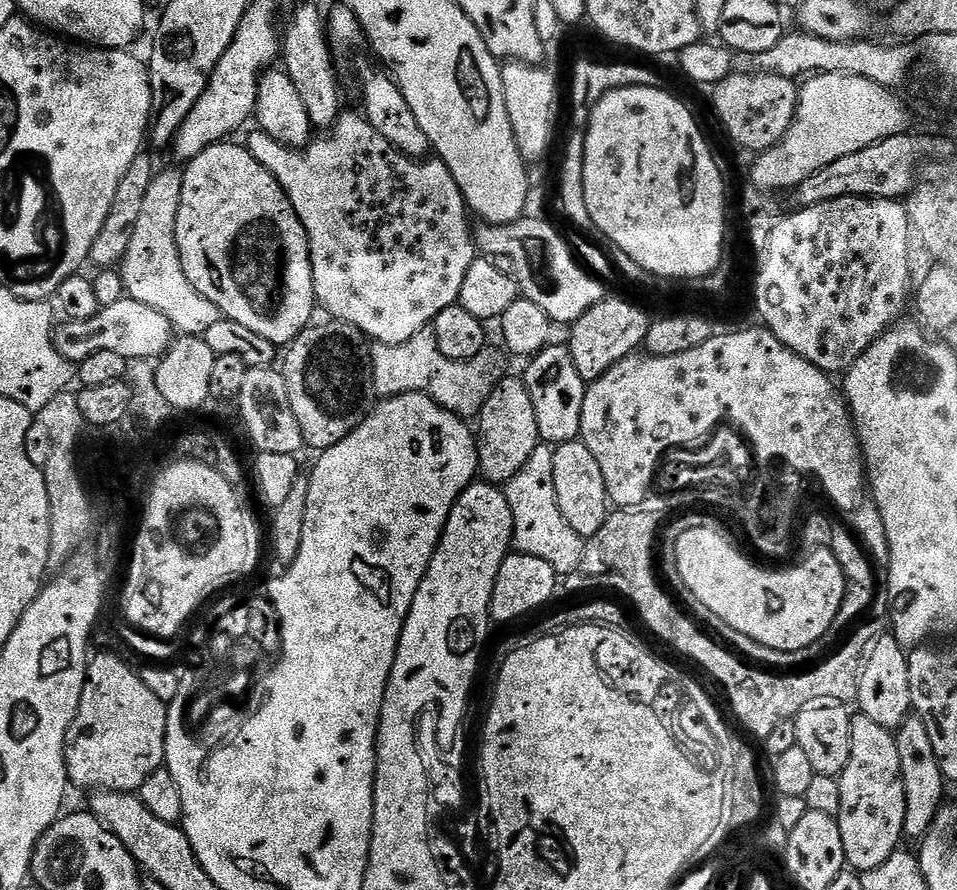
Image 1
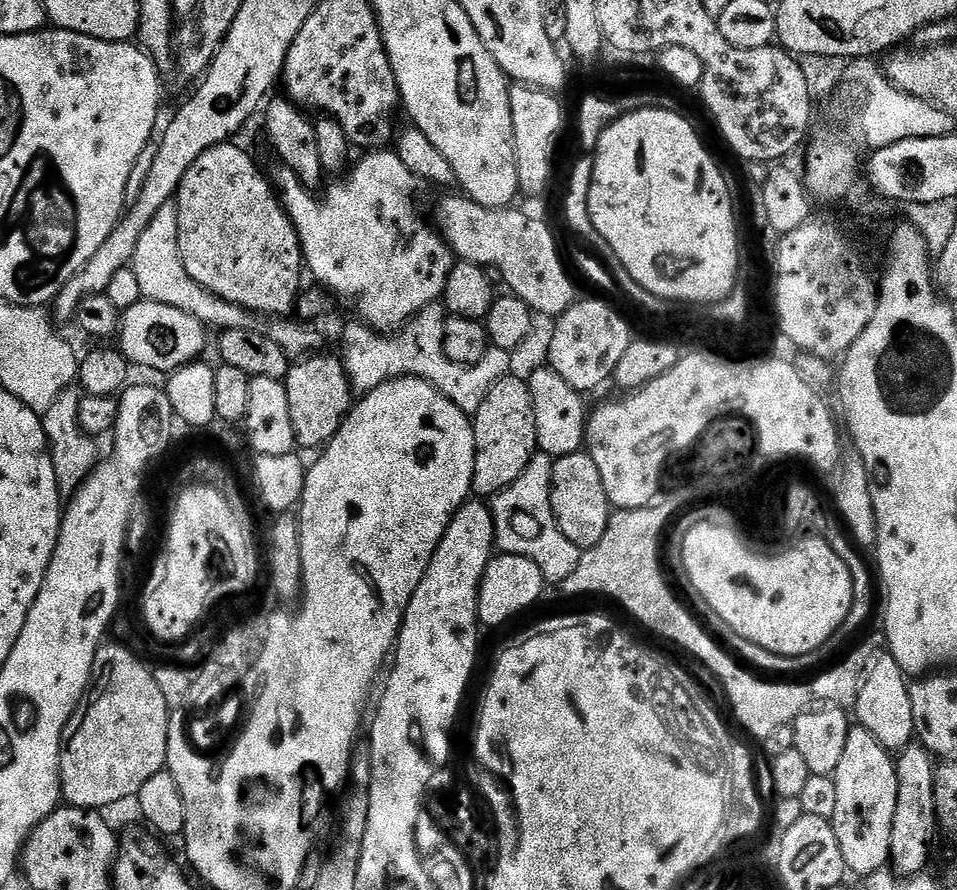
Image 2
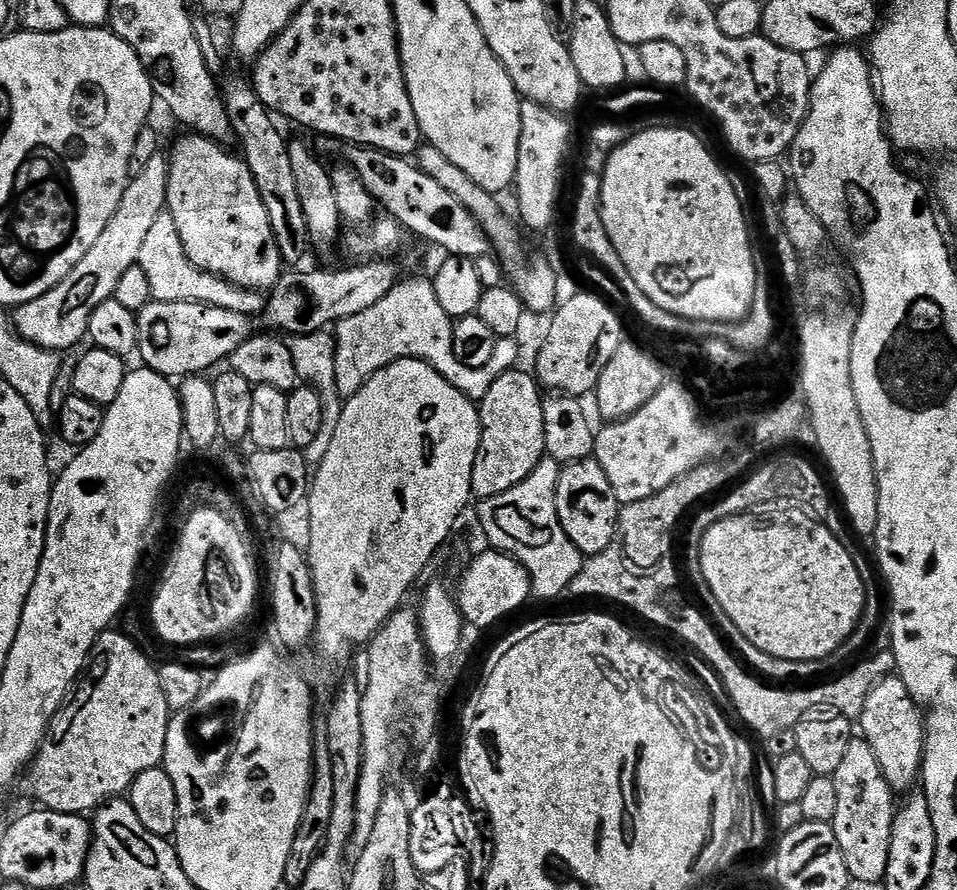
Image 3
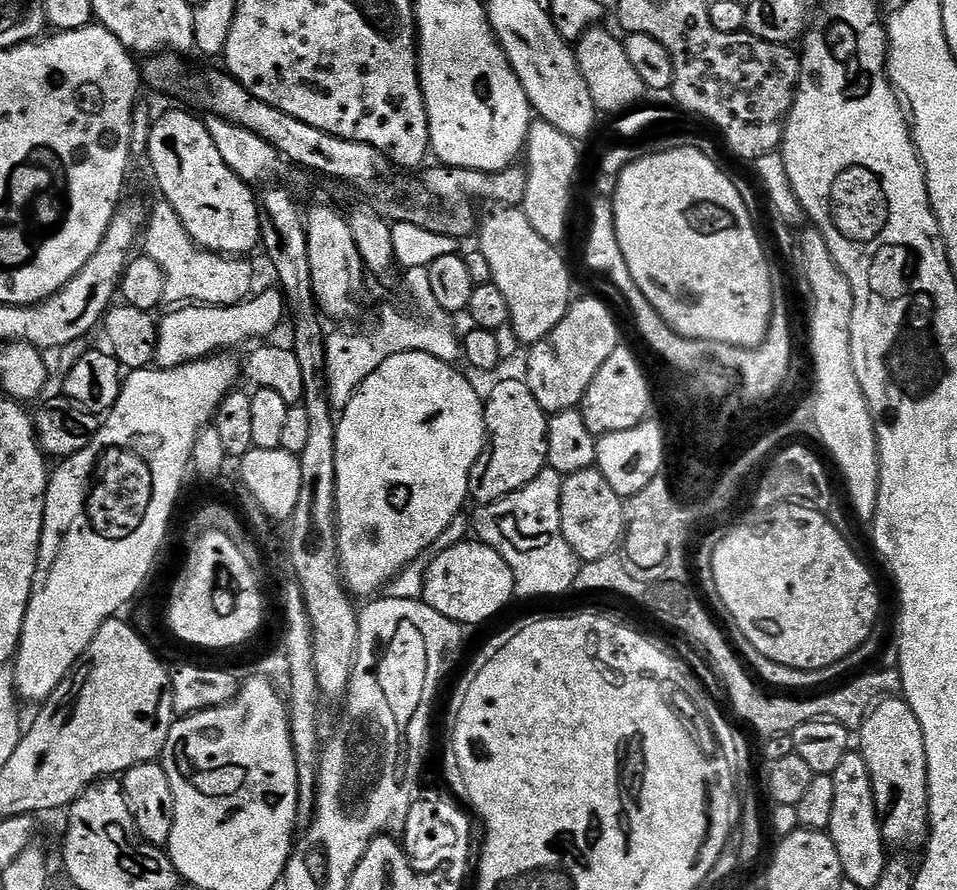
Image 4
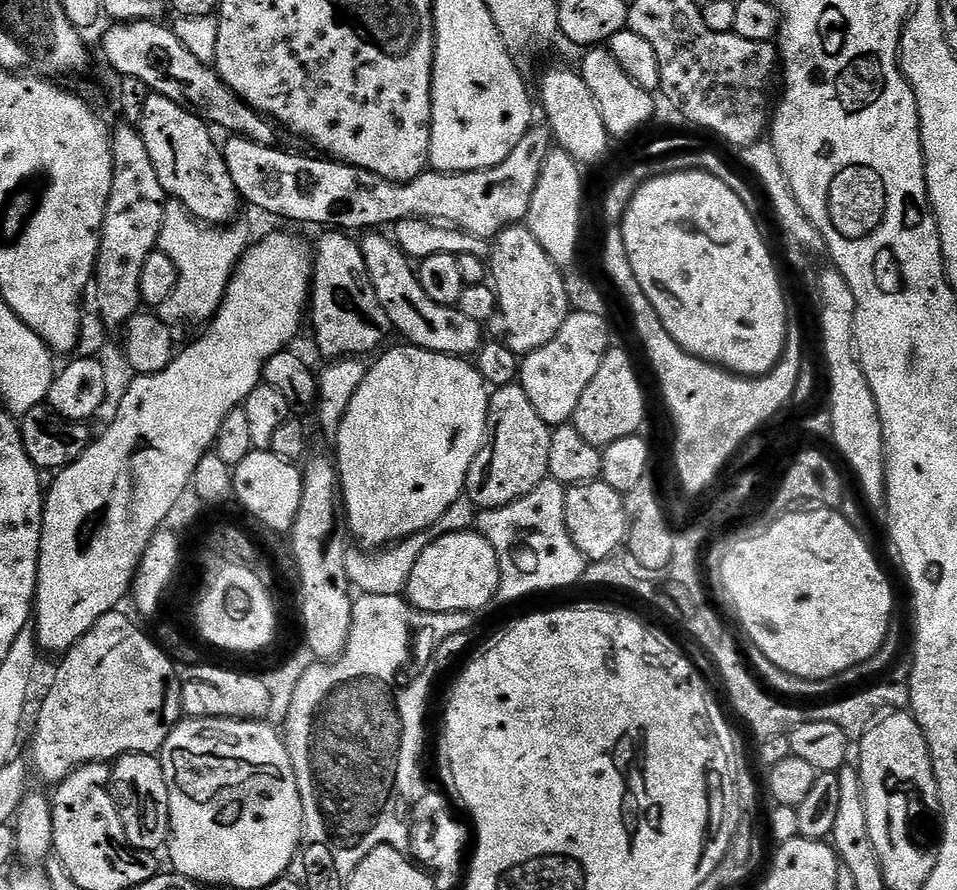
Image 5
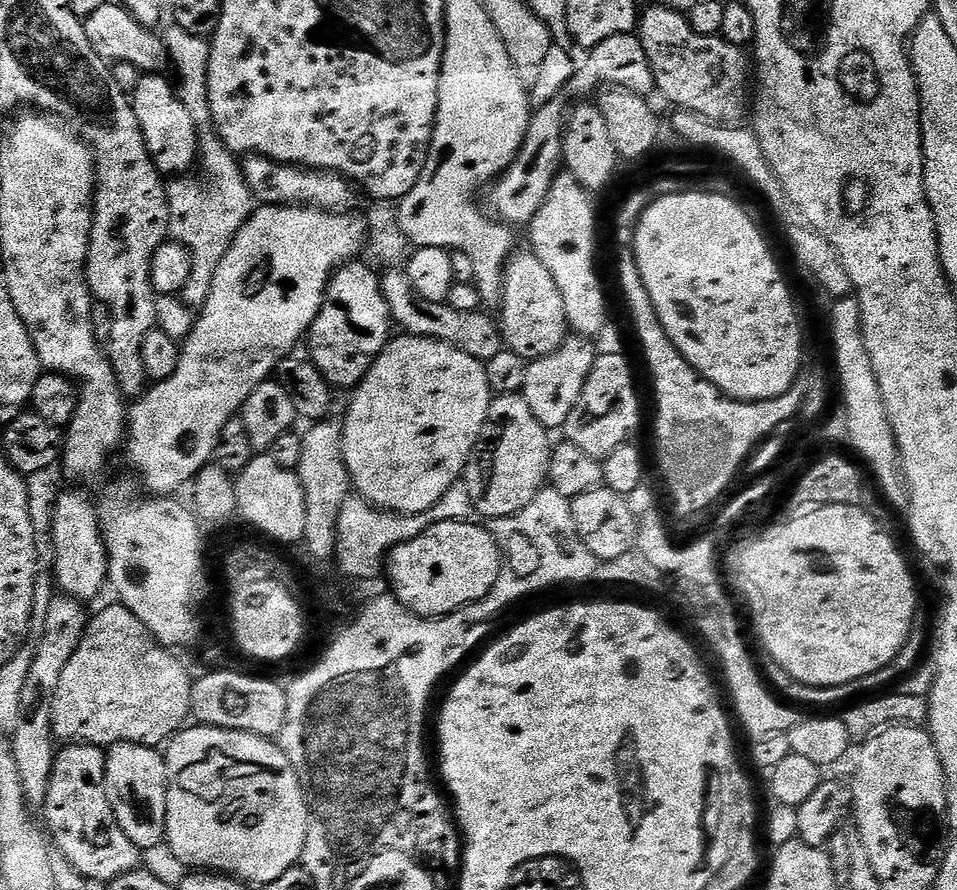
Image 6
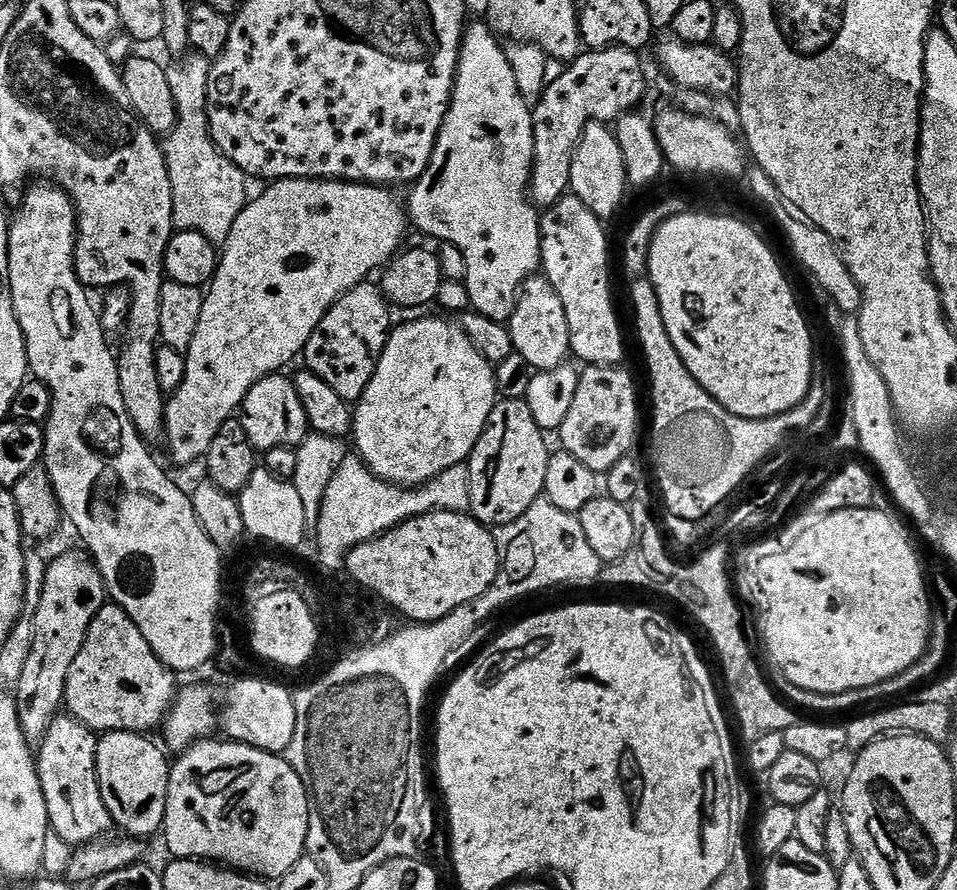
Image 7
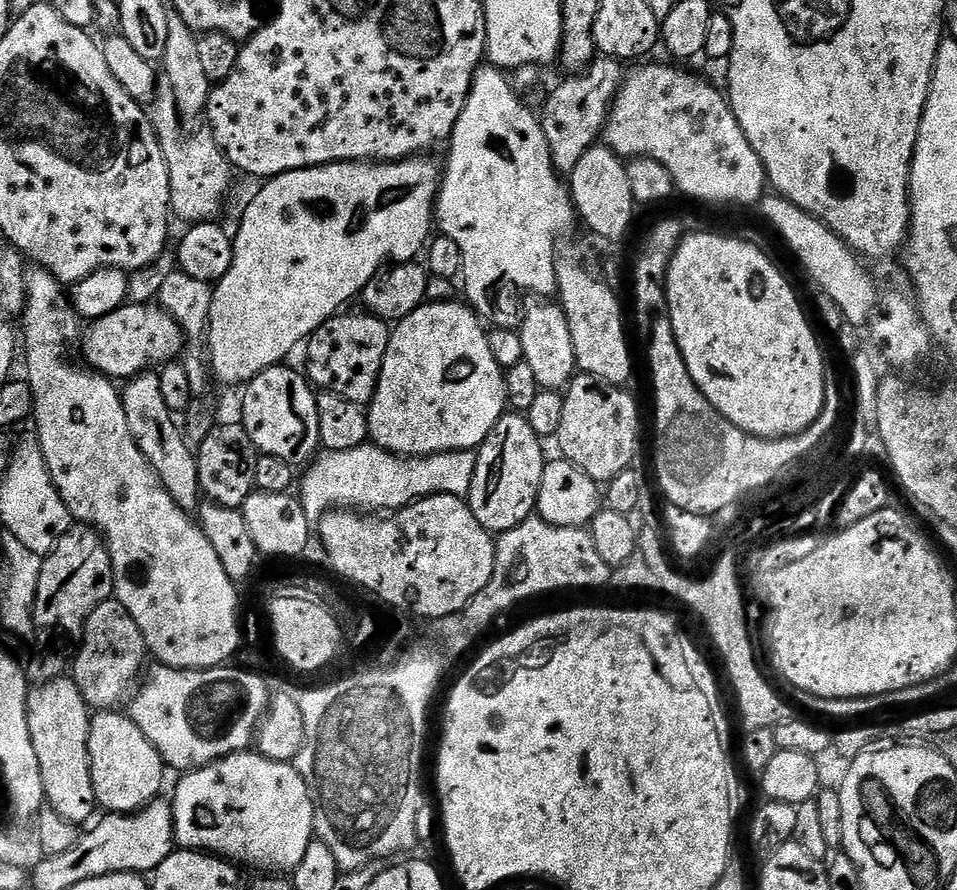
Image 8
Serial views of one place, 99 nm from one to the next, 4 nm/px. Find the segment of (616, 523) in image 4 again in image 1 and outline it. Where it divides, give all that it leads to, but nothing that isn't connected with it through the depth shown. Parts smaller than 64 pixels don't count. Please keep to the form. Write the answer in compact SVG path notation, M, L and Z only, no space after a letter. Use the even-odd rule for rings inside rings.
M577 438L555 445L554 490L558 493L558 510L562 510L562 518L566 518L574 534L589 538L601 530L610 513L606 478L602 478L602 469L594 459L594 454L586 450L583 440Z

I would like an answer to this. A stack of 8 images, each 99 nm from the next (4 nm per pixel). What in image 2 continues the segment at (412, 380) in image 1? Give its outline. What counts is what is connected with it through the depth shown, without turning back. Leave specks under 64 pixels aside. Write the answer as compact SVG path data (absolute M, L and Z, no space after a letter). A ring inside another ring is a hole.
M437 302L426 306L399 330L377 330L363 322L346 325L342 359L353 393L369 392L399 376L417 376L430 382L446 398L450 398L450 402L454 402L458 410L476 413L492 387L503 376L509 375L511 368L508 367L511 366L513 357L506 350L492 348L490 362L475 364L469 368L458 366L458 362L450 362L450 358L446 358L444 353L445 319L445 305Z

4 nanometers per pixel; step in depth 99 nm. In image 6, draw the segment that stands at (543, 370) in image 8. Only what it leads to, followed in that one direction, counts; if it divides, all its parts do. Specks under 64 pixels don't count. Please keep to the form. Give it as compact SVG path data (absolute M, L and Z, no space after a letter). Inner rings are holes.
M531 250L517 251L504 268L503 304L504 309L498 312L500 333L504 336L507 351L518 354L523 360L531 362L546 354L554 354L554 350L568 339L566 302L562 302L562 294L550 270L538 262Z

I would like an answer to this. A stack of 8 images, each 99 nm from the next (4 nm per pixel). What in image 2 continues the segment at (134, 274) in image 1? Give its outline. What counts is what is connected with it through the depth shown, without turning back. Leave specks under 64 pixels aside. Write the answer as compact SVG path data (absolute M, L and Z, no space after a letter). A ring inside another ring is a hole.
M169 202L162 206L158 214L154 215L153 221L142 231L130 266L134 274L138 274L138 287L142 289L143 299L162 302L178 310L186 310L186 314L194 314L194 318L201 320L209 329L249 328L270 338L270 342L278 342L278 346L282 346L282 350L289 358L304 358L323 349L320 348L324 344L323 334L315 332L307 323L296 318L261 316L259 312L249 312L248 309L239 308L236 304L218 298L210 290L198 286L198 282L194 282L190 274L186 274L186 266L182 266L178 250L175 203Z

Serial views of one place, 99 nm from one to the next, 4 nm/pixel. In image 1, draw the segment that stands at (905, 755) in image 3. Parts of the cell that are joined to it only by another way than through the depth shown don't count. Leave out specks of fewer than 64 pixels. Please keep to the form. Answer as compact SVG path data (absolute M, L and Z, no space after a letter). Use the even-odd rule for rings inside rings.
M885 634L872 641L860 670L860 685L856 691L855 703L860 704L859 715L870 718L870 722L878 722L878 726L889 730L899 728L912 712L908 652L904 645L896 641L895 636Z

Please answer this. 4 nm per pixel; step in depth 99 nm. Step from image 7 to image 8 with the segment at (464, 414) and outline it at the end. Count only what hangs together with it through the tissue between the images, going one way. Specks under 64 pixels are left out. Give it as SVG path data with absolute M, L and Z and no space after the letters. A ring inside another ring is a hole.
M455 299L438 302L437 304L425 302L419 308L414 309L406 318L395 321L394 327L391 329L388 345L386 346L386 358L382 362L376 393L372 403L367 405L366 408L368 434L371 443L378 445L379 448L384 448L387 452L415 458L417 456L434 456L437 452L466 452L479 449L482 441L490 434L490 430L494 430L498 418L504 415L509 407L506 382L504 381L505 369L500 368L498 362L494 362L494 354L490 354L490 342L488 341L488 332L485 325L467 303L456 303Z

